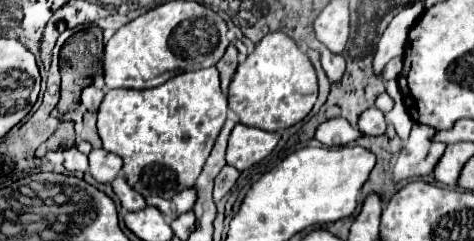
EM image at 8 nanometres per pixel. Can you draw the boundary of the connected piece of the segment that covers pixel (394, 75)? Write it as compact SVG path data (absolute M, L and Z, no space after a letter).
M403 56L393 58L385 66L382 76L385 80L397 79L403 68Z

